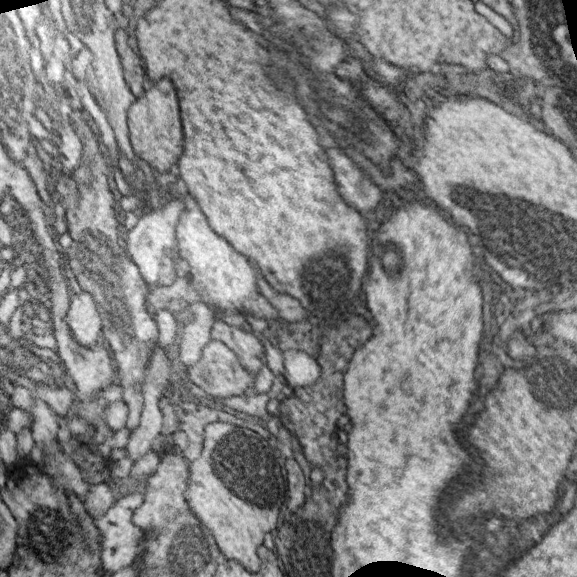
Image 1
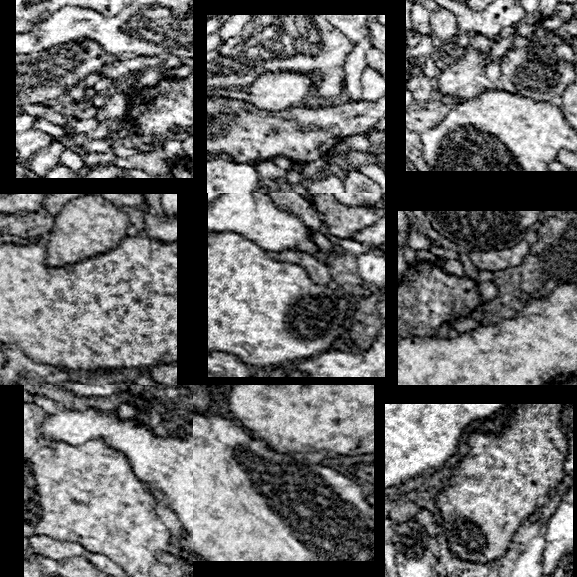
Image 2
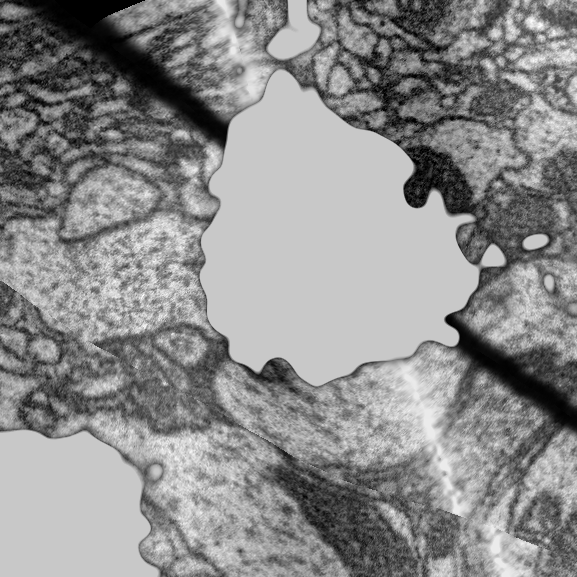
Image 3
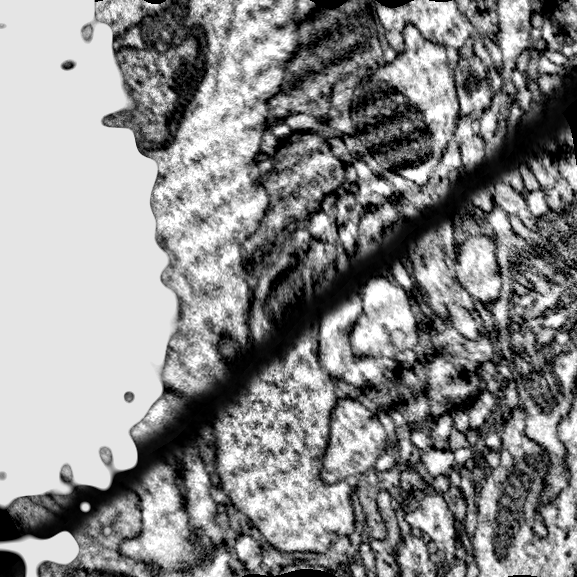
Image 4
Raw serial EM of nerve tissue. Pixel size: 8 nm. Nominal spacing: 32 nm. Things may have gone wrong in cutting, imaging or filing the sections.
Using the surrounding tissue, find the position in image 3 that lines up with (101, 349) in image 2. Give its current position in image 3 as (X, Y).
(113, 320)

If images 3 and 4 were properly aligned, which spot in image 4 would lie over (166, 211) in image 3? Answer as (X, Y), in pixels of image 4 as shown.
(333, 390)

